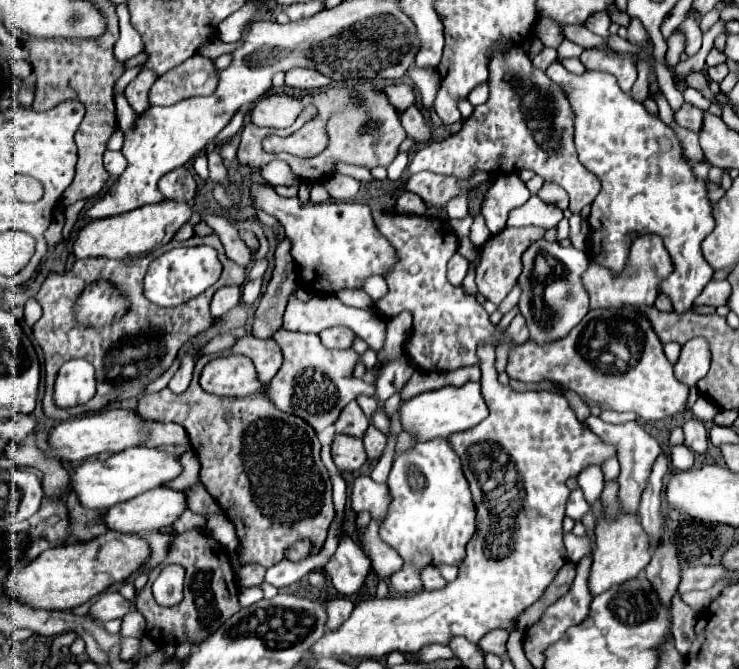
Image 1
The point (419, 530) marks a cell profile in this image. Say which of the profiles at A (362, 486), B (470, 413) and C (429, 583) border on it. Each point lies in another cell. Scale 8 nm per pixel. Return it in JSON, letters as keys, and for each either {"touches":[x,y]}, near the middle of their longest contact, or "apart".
{"A":{"touches":[389,504]},"B":{"touches":[429,439]},"C":{"touches":[421,570]}}

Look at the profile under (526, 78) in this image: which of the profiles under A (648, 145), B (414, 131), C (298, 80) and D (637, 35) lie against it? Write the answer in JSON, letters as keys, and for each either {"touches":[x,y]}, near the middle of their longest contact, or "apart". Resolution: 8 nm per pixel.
{"A":{"touches":[573,134]},"B":{"touches":[426,144]},"C":"apart","D":"apart"}

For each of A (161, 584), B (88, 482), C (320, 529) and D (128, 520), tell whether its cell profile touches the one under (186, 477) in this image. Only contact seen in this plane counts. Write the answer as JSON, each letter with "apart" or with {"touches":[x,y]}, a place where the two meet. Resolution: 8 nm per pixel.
{"A":"apart","B":{"touches":[178,473]},"C":{"touches":[199,462]},"D":{"touches":[175,489]}}

